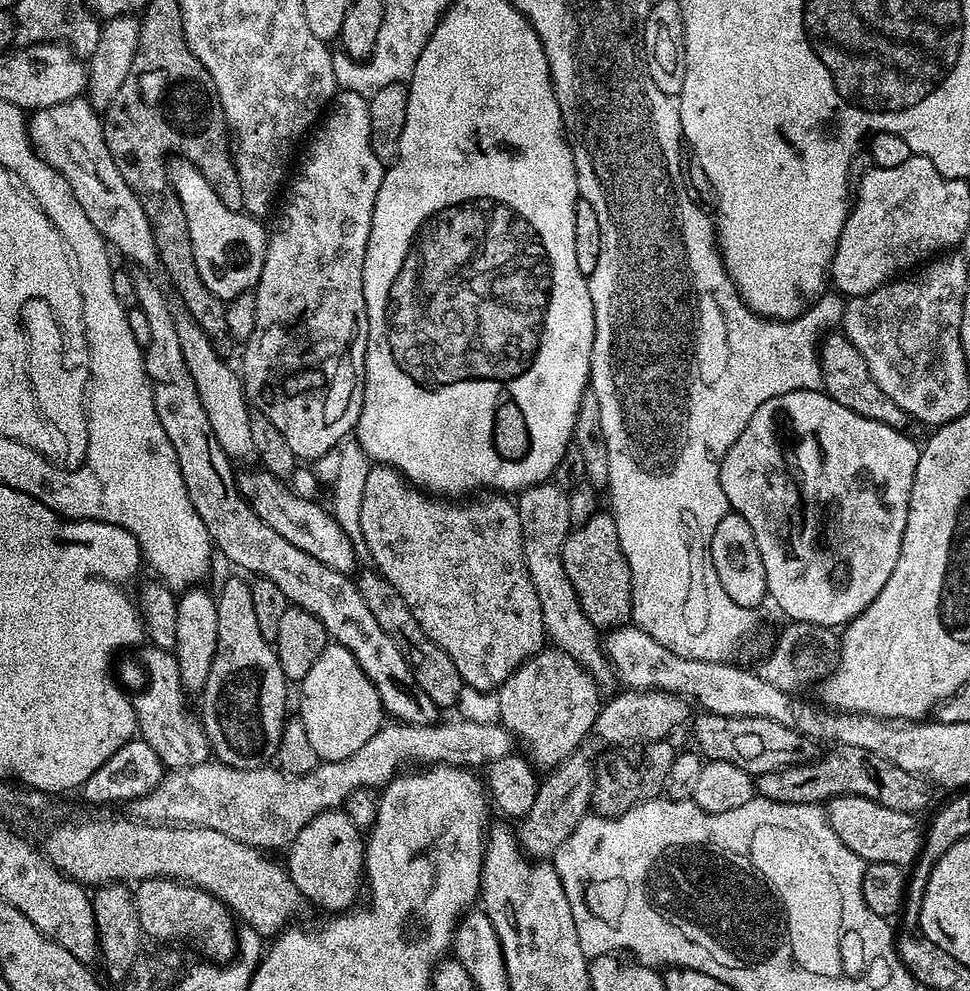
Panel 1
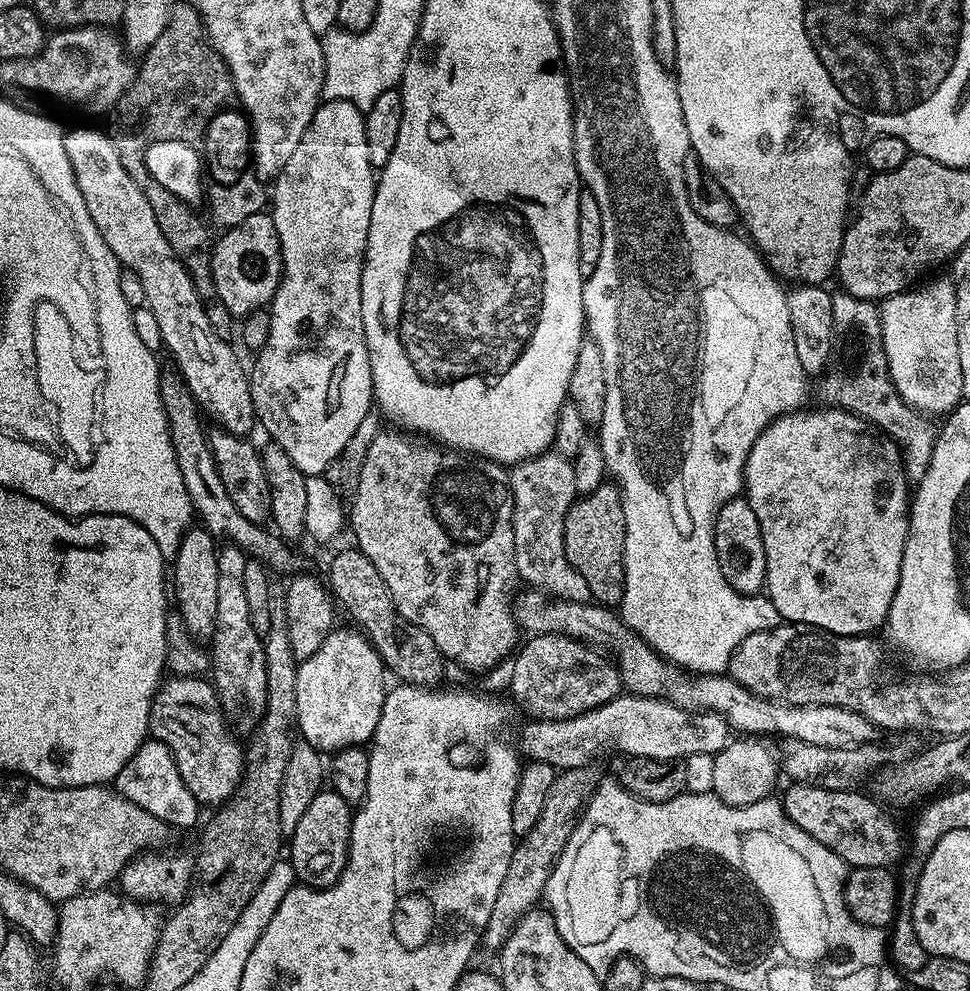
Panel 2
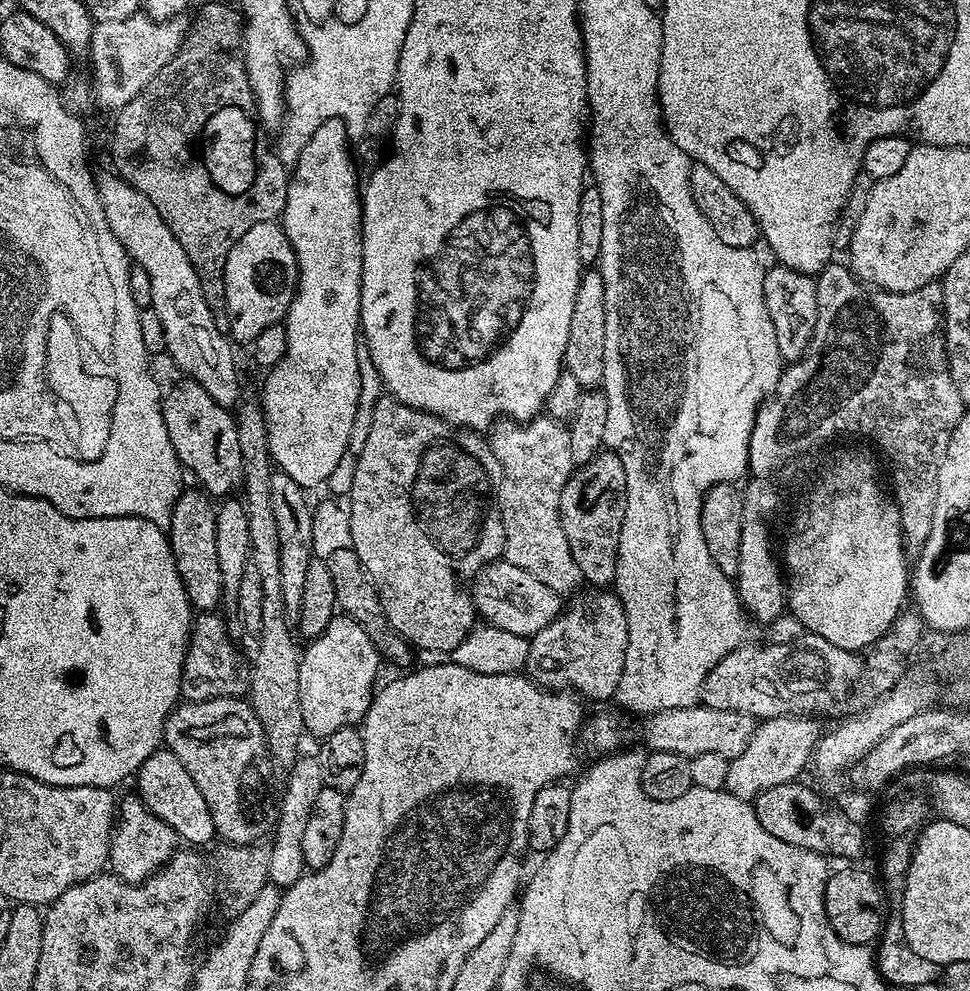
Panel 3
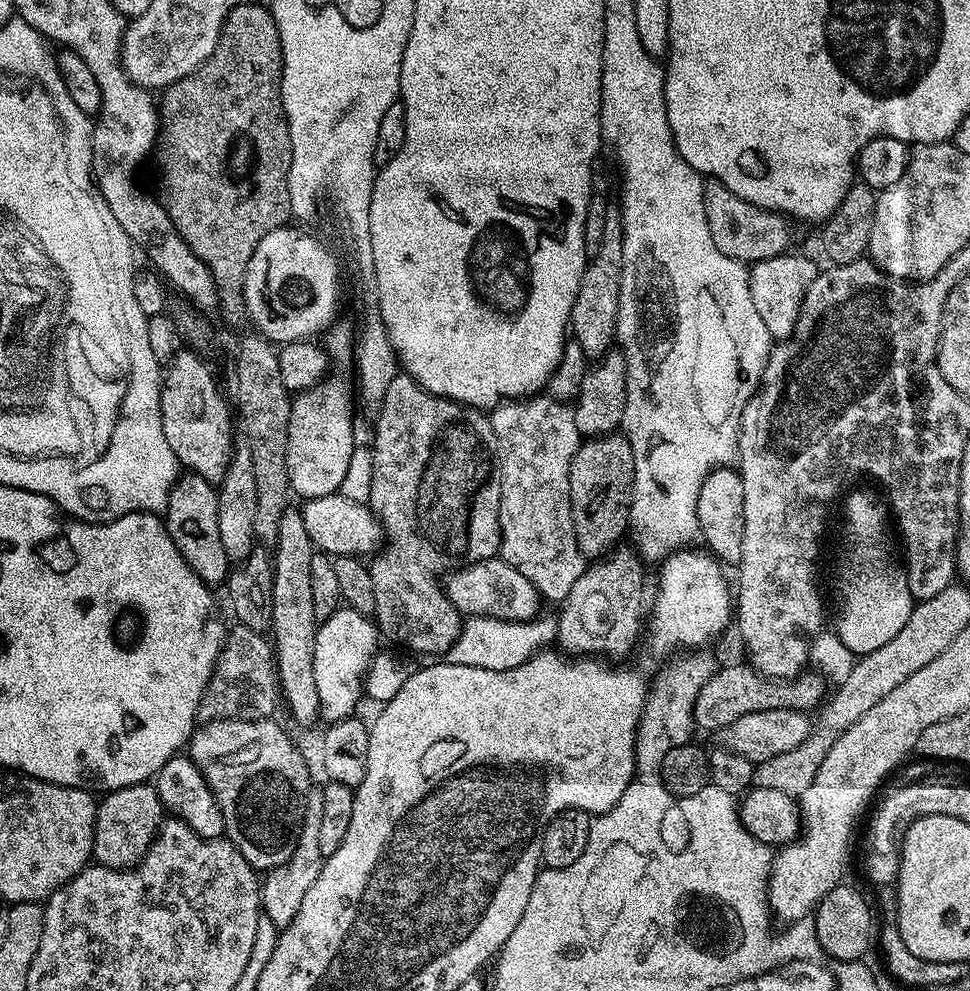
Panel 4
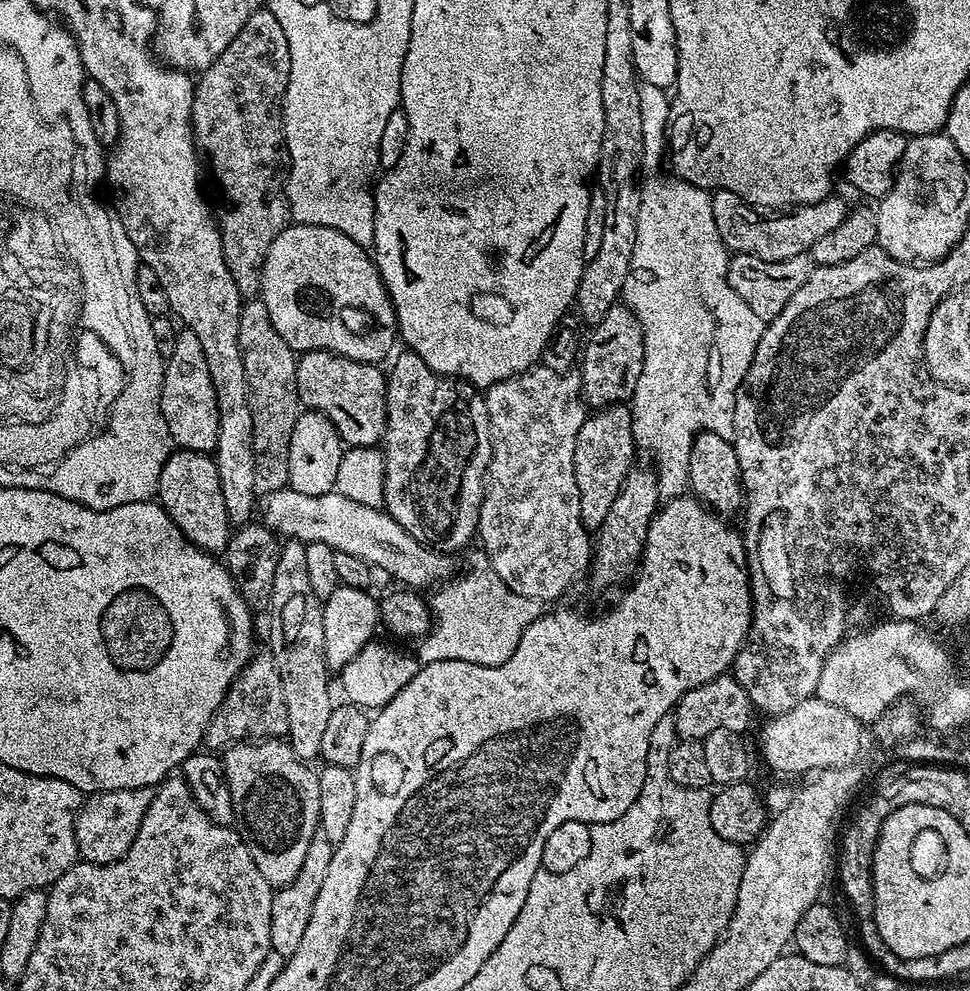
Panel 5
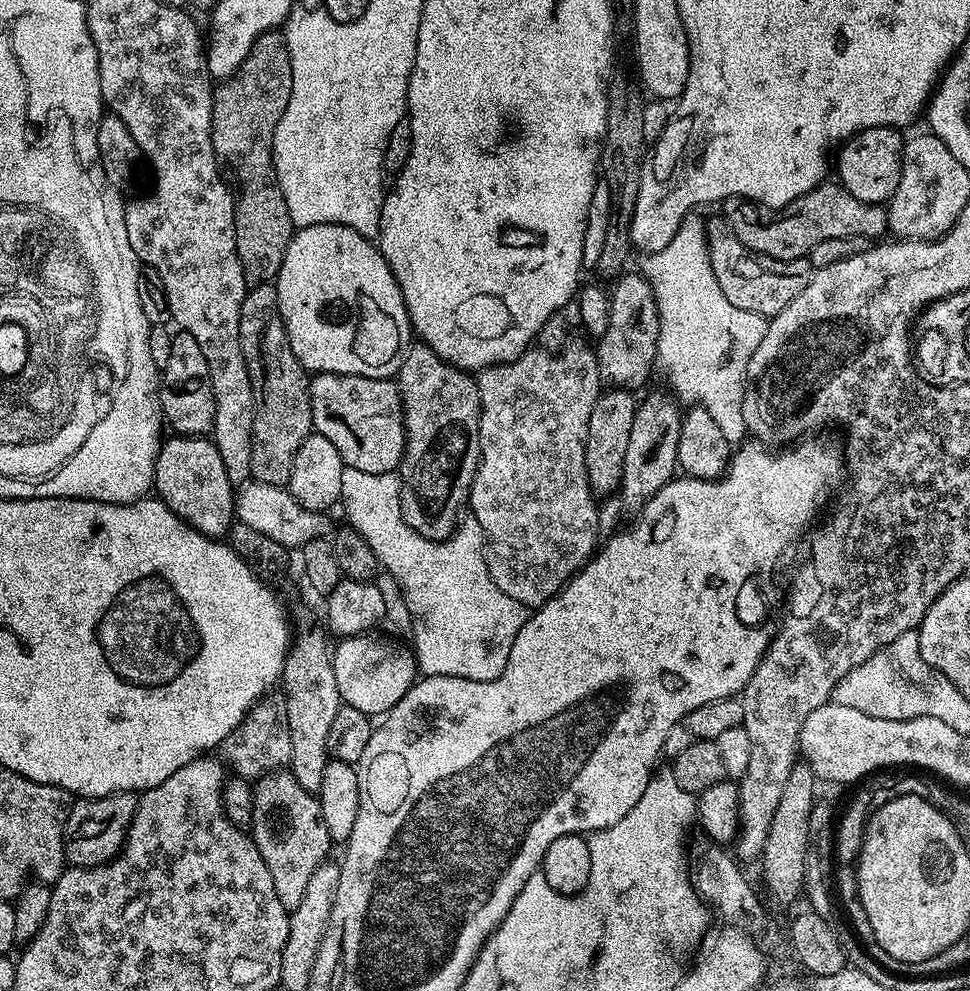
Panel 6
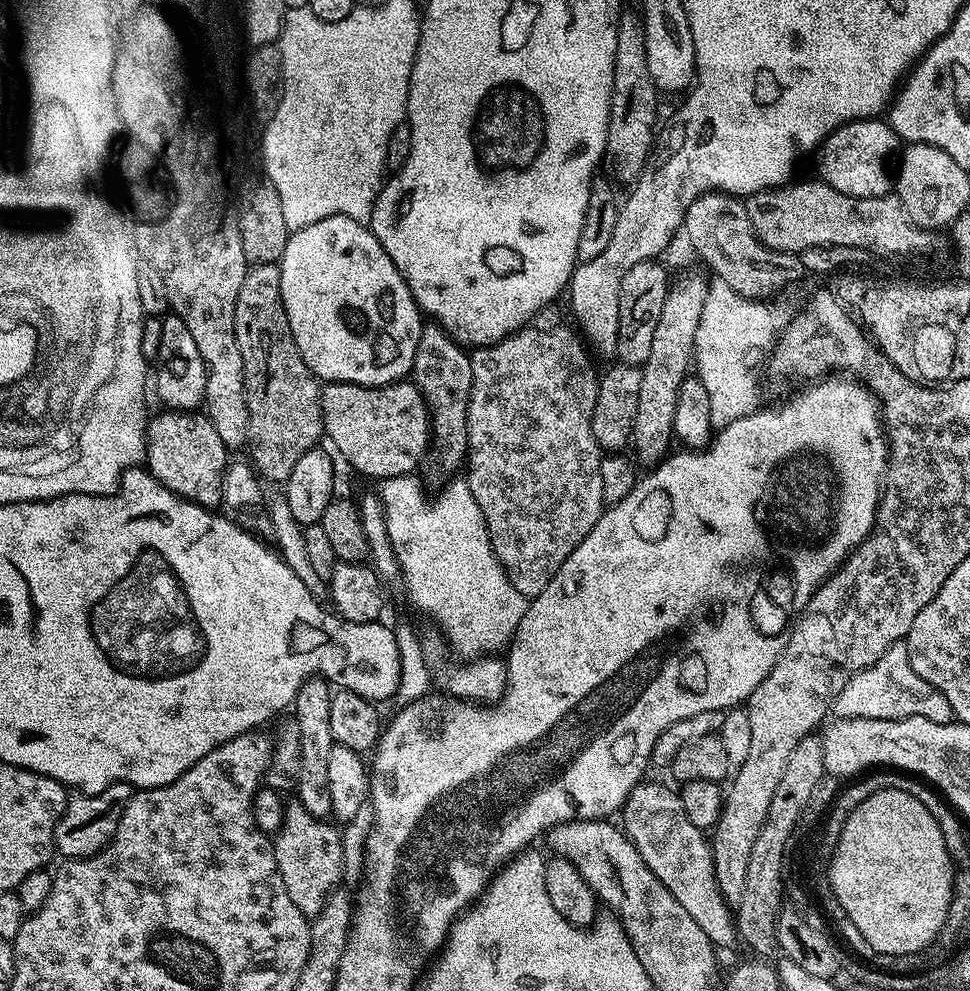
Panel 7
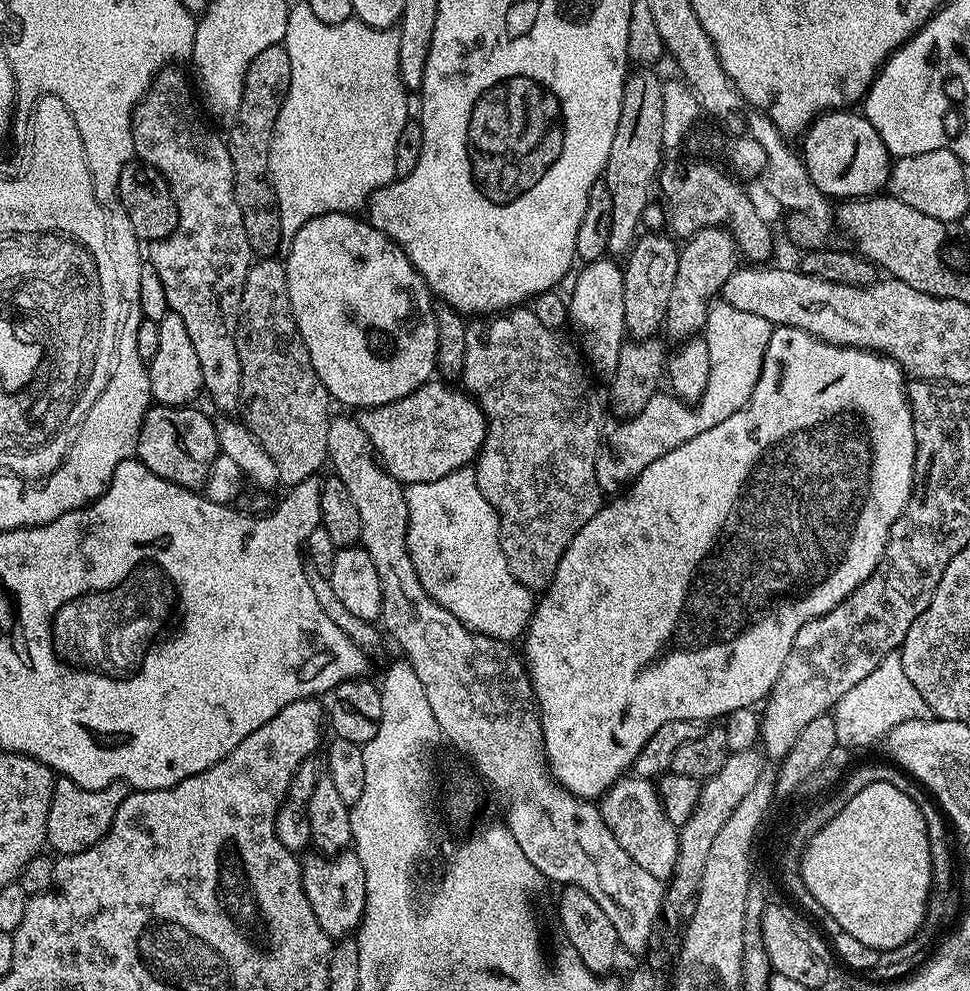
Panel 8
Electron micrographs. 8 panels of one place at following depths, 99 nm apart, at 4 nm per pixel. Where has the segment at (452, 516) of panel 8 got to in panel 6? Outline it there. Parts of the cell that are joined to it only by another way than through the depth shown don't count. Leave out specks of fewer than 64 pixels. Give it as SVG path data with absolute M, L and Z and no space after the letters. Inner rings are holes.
M345 467L342 474L342 494L339 503L344 504L347 523L376 552L377 565L390 573L402 590L406 610L410 610L412 634L410 647L415 655L419 671L424 676L458 676L467 680L493 680L506 670L510 658L510 646L518 638L526 619L526 609L514 598L502 594L494 586L484 557L484 531L478 526L478 518L465 515L456 525L455 532L447 540L431 540L410 531L400 509L400 478L396 472L368 474L366 470ZM408 536L408 552L396 552Z

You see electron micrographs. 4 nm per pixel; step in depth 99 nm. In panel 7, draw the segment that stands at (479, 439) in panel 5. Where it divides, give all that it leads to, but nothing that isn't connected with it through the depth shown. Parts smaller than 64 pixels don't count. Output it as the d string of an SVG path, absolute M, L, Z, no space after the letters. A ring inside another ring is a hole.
M425 323L418 340L418 350L412 363L410 379L418 386L428 403L430 417L430 444L436 448L436 464L444 472L452 472L456 467L465 463L468 455L468 399L472 389L472 357L441 324Z

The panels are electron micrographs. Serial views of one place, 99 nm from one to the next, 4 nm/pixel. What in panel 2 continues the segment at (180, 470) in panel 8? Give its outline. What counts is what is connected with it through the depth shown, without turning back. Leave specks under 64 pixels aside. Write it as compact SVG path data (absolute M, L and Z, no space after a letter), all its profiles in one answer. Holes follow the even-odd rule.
M203 526L189 527L184 533L182 542L178 546L174 559L170 564L170 592L174 597L175 611L180 613L186 630L197 638L211 637L212 631L216 629L216 615L218 614L218 551L217 537L213 536Z

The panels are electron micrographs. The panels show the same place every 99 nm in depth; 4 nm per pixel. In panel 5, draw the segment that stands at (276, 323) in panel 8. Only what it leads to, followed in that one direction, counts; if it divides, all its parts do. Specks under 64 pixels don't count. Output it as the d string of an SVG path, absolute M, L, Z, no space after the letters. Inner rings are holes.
M252 298L241 307L238 318L238 346L242 350L242 366L246 366L250 418L254 418L254 486L261 497L289 487L290 434L302 411L296 385L297 353L274 330L266 306Z

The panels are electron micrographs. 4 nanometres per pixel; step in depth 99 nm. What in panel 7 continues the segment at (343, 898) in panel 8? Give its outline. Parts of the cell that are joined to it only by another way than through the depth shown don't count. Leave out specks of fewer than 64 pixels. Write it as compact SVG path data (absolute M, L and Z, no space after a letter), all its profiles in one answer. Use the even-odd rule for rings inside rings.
M292 802L284 809L284 820L275 833L274 847L278 870L282 874L282 882L286 882L290 902L294 902L304 916L314 918L328 903L333 891L331 888L346 876L341 829L328 820L314 818L314 814L306 811L299 802Z

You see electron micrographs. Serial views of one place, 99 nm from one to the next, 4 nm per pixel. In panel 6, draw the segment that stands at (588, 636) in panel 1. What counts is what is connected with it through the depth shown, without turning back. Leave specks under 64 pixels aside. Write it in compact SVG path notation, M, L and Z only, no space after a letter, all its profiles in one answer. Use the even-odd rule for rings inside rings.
M574 340L565 343L561 347L565 347L561 352L548 352L552 350L544 346L533 346L516 360L511 360L505 364L492 364L476 376L476 385L480 395L480 429L478 430L480 465L477 466L472 479L472 488L468 492L467 503L470 505L470 515L478 518L478 526L482 526L484 531L484 557L494 586L498 590L502 590L502 594L514 598L519 604L523 604L528 610L539 608L541 604L555 596L584 567L584 563L596 551L598 541L601 539L600 512L596 509L597 497L588 484L588 475L586 474L584 439L586 438L586 430L590 426L590 410L594 410L594 402L600 397L602 391L602 377L595 351L589 345L587 348L582 341Z

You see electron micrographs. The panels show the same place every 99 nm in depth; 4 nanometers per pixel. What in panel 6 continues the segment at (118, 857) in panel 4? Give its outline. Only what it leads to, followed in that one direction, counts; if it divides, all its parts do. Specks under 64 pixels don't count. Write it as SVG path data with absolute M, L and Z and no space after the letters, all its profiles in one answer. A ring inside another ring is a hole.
M115 792L98 798L80 798L73 803L64 827L64 854L69 865L94 868L119 856L136 813L135 792Z

